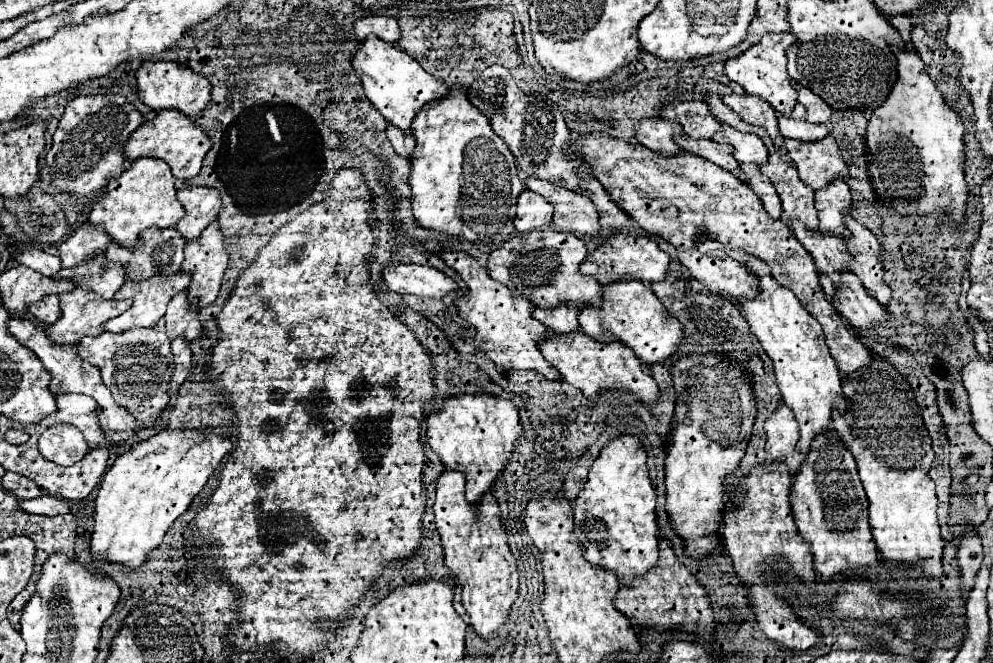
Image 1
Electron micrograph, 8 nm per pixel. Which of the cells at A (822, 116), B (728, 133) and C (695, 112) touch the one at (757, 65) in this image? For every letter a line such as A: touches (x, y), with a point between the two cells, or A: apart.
A: touches (797, 94)
B: apart
C: apart

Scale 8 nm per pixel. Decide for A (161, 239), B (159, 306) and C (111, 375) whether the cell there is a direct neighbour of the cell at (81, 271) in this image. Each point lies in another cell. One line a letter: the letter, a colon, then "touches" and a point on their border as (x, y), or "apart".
A: touches (117, 264)
B: touches (119, 288)
C: apart

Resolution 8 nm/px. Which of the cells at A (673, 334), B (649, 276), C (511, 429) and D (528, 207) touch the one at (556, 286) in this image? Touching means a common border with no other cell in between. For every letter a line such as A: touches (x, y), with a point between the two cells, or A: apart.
A: touches (596, 308)
B: touches (587, 275)
C: apart
D: touches (535, 229)

